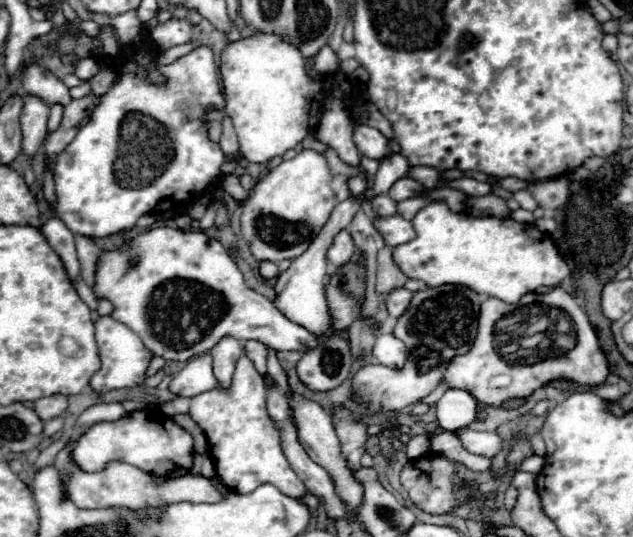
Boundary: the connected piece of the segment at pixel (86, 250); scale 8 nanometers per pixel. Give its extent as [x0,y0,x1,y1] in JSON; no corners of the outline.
[76,235,100,285]

